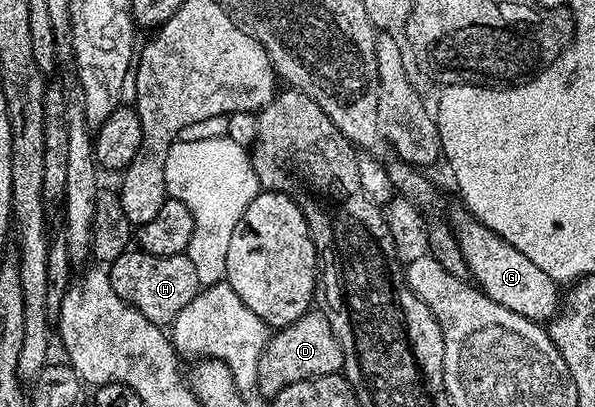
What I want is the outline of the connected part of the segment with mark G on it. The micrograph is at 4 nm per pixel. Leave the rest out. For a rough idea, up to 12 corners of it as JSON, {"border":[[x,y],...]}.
{"border":[[463,207],[448,223],[471,280],[537,323],[562,297],[542,267]]}

